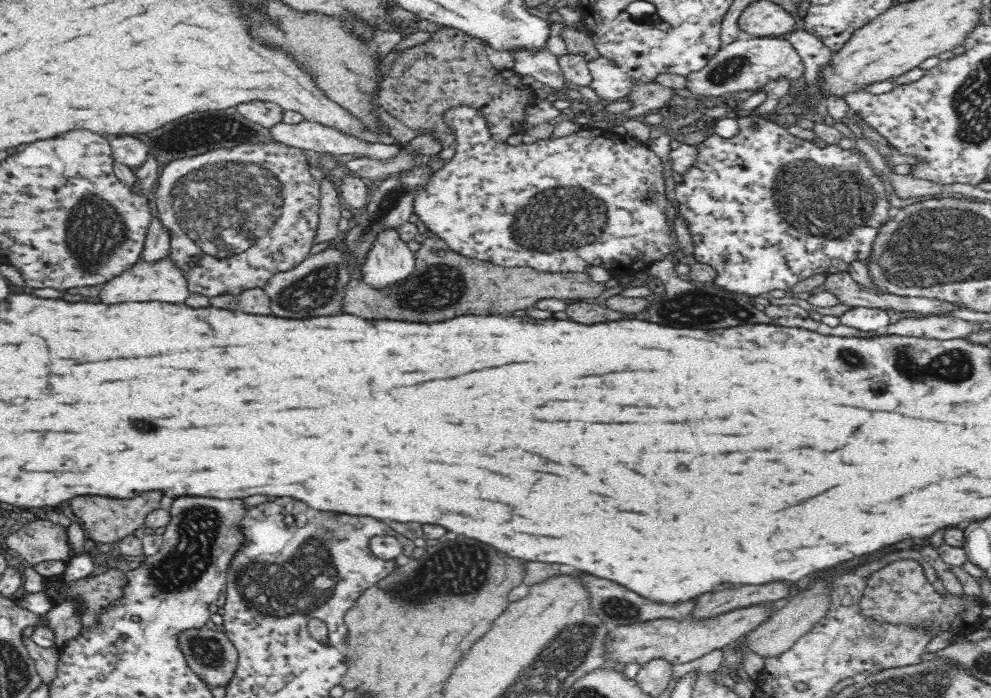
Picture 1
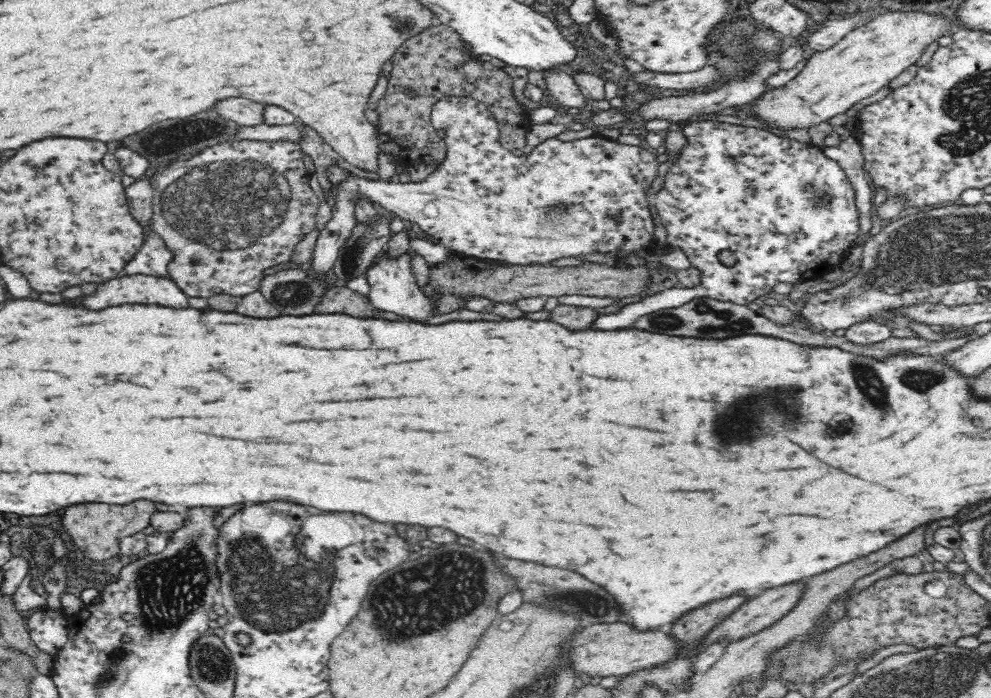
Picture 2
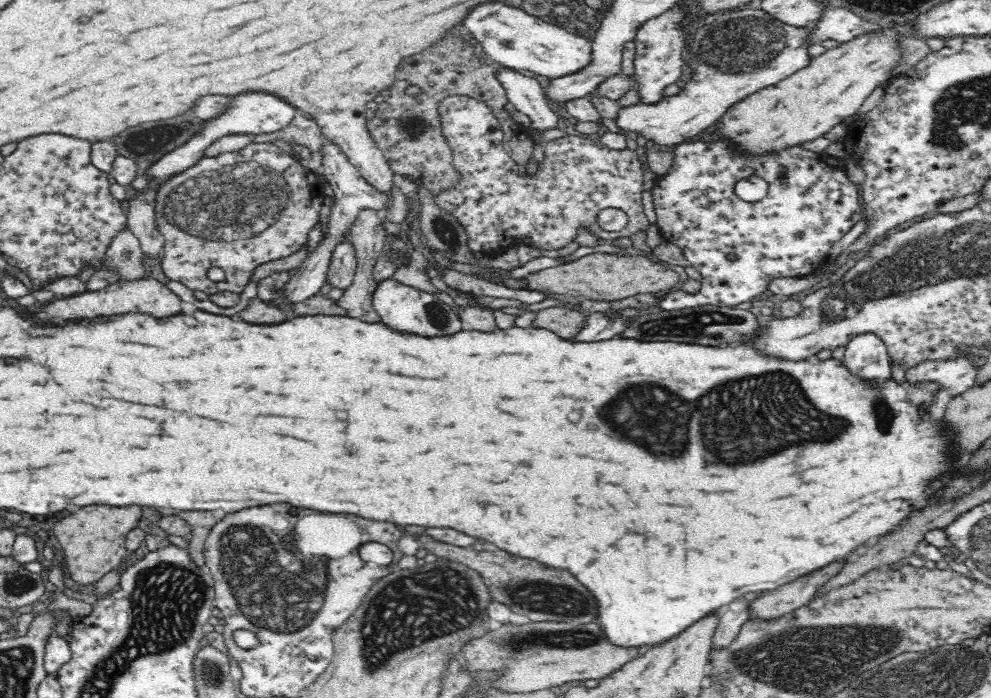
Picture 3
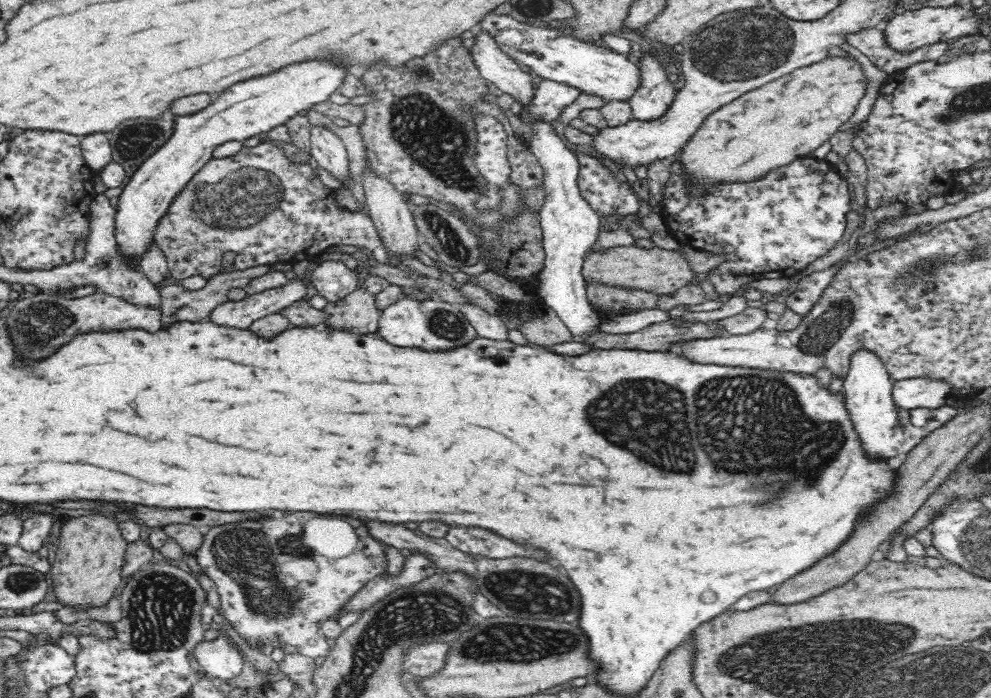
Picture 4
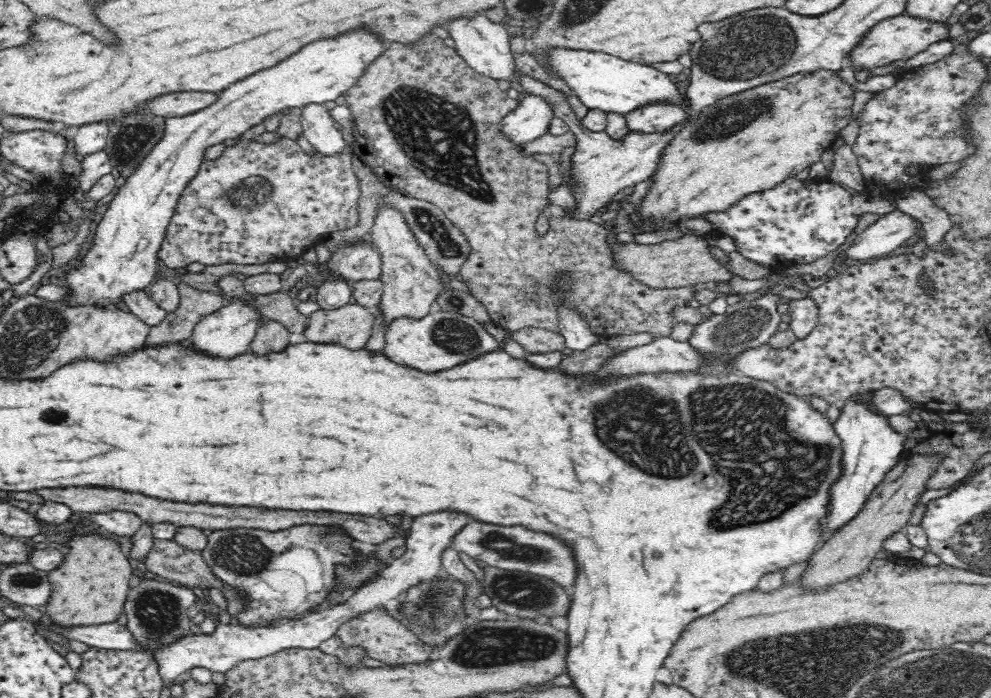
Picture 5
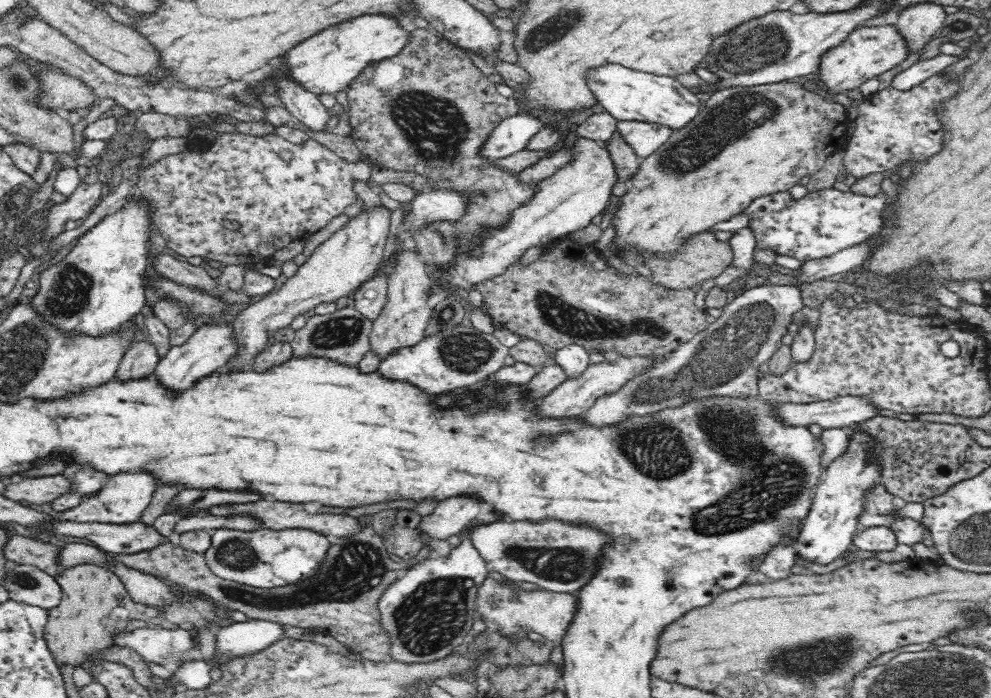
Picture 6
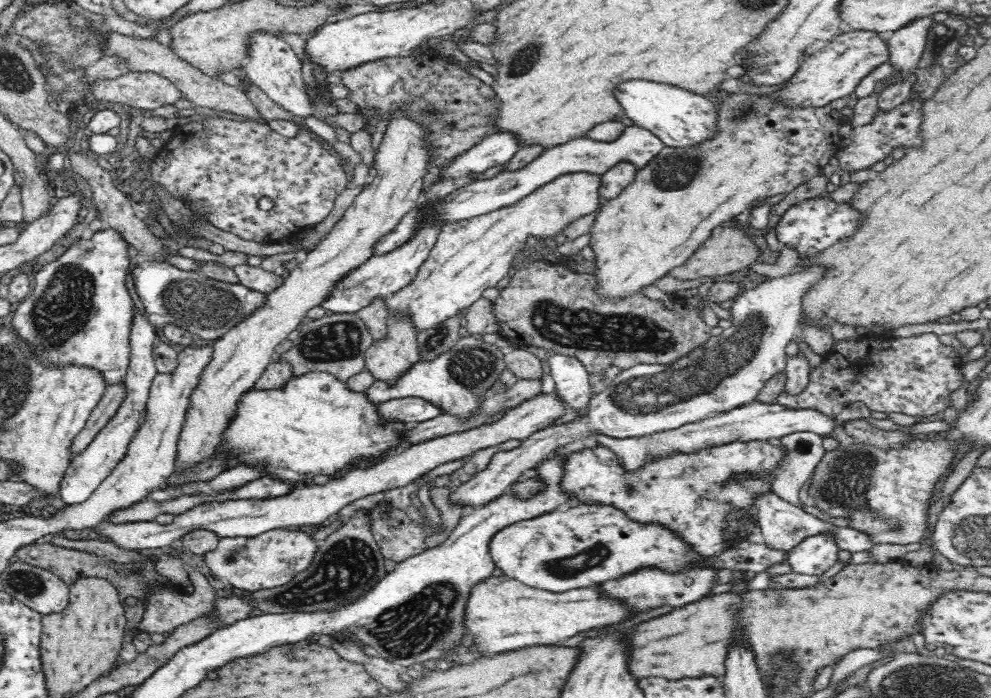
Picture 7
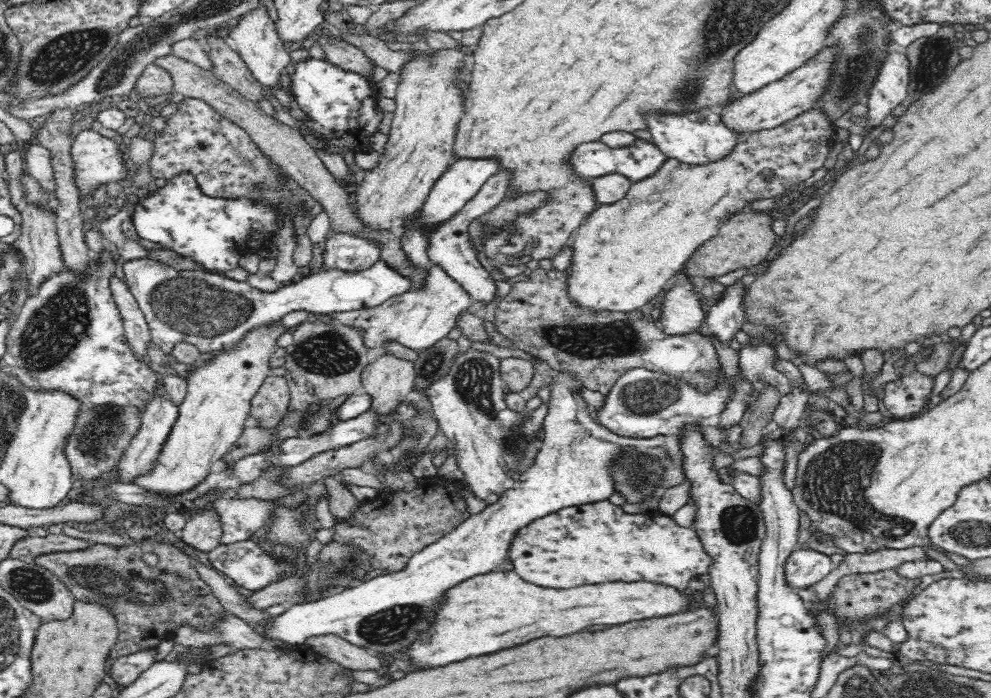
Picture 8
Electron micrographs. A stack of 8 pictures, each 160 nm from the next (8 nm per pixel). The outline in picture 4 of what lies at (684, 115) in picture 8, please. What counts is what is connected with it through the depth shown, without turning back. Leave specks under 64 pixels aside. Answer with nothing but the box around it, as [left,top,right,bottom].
[479,11,639,101]

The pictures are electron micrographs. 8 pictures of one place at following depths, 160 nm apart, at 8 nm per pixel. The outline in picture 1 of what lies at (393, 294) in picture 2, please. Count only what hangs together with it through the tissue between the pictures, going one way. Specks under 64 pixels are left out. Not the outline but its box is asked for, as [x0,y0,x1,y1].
[361,227,414,287]

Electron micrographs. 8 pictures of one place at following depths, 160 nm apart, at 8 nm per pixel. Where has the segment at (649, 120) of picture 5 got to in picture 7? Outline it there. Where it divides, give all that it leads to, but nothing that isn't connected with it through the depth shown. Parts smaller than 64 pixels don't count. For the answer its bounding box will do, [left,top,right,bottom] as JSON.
[376,125,664,256]

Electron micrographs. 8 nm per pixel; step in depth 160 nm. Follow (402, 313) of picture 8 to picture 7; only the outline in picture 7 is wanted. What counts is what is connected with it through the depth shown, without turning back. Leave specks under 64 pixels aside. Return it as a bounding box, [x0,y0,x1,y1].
[386,172,604,332]

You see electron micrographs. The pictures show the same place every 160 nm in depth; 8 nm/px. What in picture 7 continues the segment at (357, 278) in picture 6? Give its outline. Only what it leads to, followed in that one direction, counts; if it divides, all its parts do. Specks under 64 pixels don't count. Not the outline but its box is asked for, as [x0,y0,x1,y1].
[178,116,431,464]

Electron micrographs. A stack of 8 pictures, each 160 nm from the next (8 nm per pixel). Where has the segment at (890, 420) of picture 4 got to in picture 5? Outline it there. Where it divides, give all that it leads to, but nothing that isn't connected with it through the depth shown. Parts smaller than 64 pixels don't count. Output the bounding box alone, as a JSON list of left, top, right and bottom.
[827,389,908,534]

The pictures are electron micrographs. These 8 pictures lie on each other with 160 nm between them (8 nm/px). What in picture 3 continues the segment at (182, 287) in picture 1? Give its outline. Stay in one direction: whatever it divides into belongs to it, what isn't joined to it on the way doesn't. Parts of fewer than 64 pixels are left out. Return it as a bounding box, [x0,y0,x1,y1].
[34,277,182,324]

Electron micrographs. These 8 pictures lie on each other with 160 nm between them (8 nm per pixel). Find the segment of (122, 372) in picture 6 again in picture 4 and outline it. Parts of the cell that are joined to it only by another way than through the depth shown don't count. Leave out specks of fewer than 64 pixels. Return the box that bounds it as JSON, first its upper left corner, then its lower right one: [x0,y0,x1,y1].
[158,266,272,326]

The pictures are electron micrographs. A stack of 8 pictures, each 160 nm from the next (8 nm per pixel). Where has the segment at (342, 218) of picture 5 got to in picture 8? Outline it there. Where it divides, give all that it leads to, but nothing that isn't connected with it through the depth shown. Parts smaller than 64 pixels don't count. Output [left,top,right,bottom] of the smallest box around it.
[149,98,324,227]

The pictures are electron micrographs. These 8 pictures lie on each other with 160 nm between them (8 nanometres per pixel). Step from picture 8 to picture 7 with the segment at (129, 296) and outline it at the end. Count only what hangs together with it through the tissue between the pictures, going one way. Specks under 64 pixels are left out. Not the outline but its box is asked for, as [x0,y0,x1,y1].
[57,308,158,505]

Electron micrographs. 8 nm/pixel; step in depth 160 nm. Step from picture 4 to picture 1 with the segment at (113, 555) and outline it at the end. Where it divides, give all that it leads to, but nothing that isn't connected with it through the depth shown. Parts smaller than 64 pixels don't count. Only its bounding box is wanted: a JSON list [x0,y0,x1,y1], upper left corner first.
[70,490,164,543]

